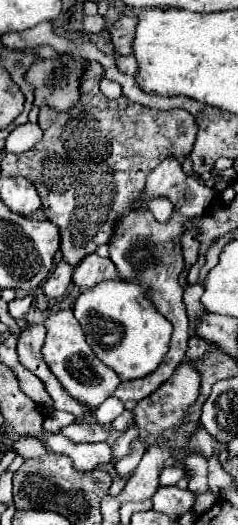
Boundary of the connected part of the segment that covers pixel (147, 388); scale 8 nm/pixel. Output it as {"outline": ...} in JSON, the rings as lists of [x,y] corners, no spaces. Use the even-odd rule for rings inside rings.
{"outline":[[[133,208],[125,218],[121,218],[119,226],[115,228],[115,234],[111,236],[109,258],[117,266],[119,276],[123,280],[131,280],[135,284],[145,286],[147,288],[147,296],[151,298],[155,308],[173,324],[171,348],[167,352],[167,356],[163,358],[161,366],[153,374],[149,374],[147,378],[121,382],[117,386],[117,390],[113,392],[113,396],[117,396],[123,402],[127,402],[127,400],[141,400],[141,398],[147,398],[149,394],[153,394],[165,380],[171,378],[175,368],[185,358],[187,340],[189,340],[189,318],[187,318],[185,304],[183,304],[183,288],[179,286],[177,278],[179,278],[179,274],[181,274],[183,266],[185,266],[179,238],[185,232],[185,226],[187,226],[189,220],[191,218],[181,216],[181,214],[177,214],[173,210],[173,214],[171,214],[171,218],[167,222],[157,222],[153,218],[151,210],[147,210],[147,208]]]}

